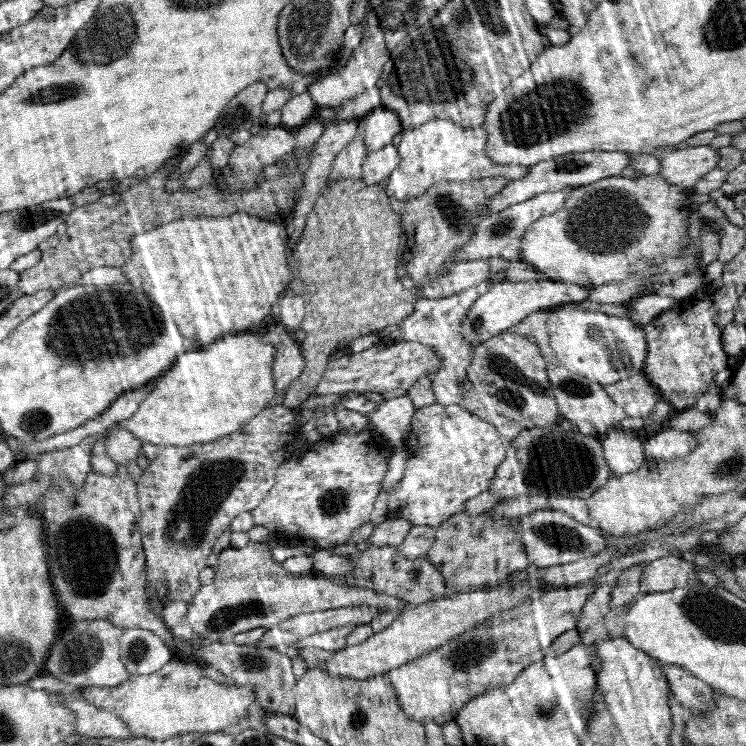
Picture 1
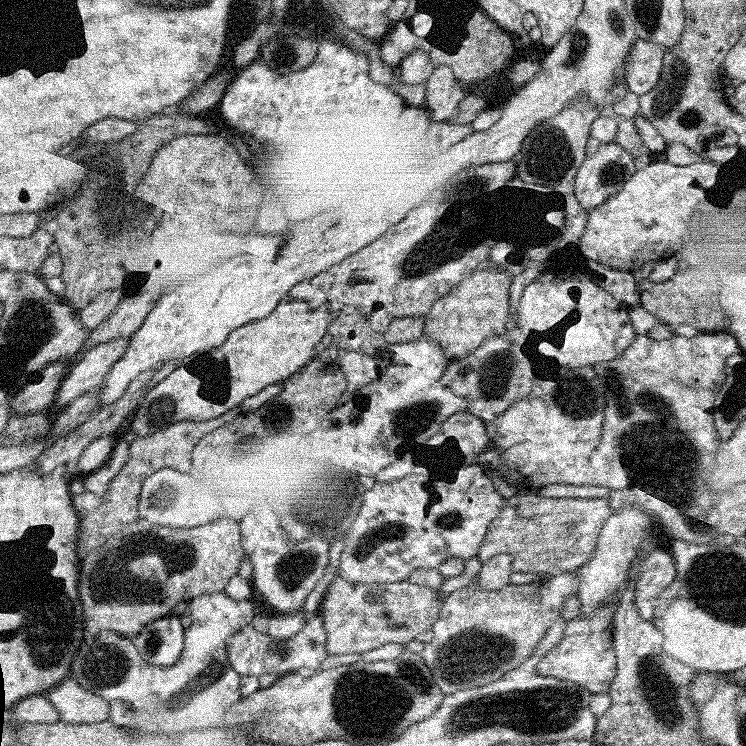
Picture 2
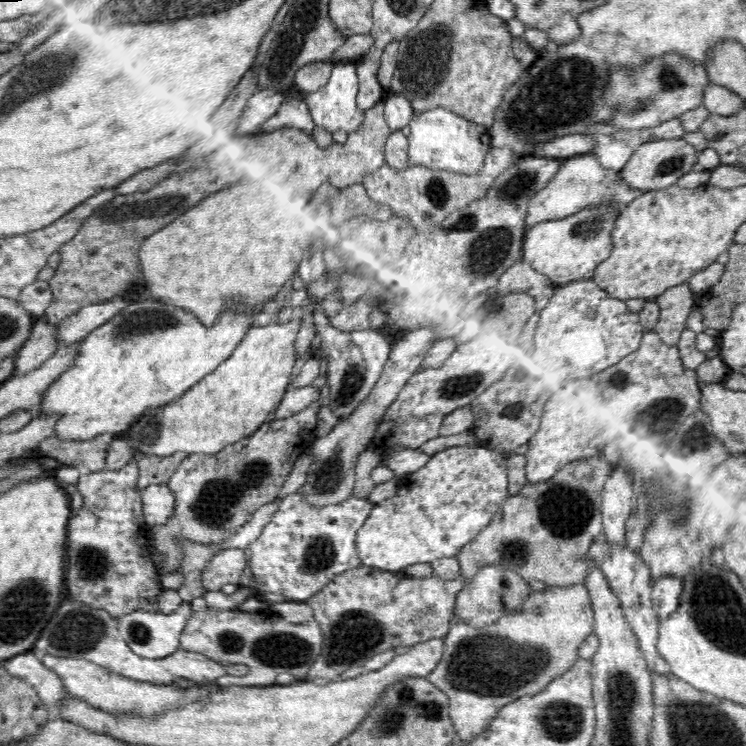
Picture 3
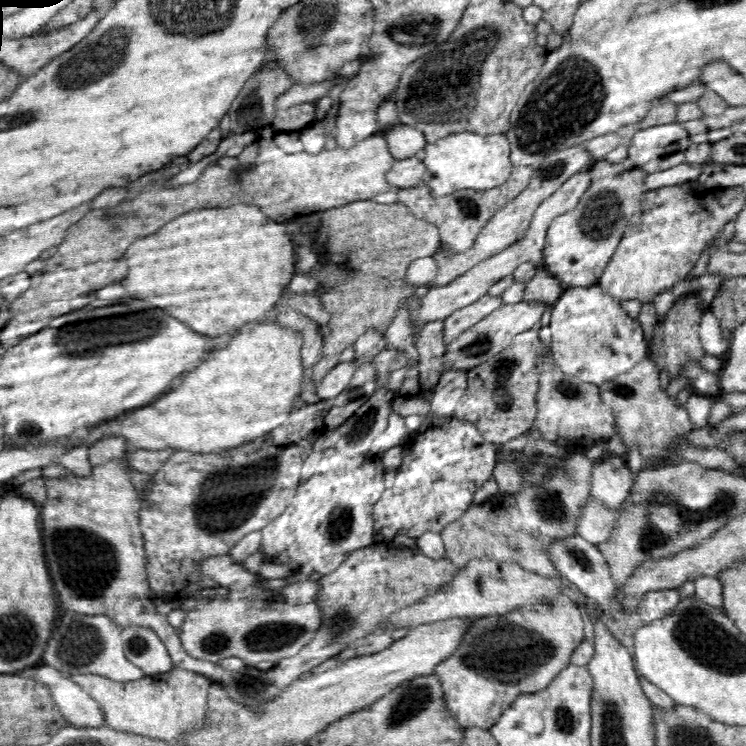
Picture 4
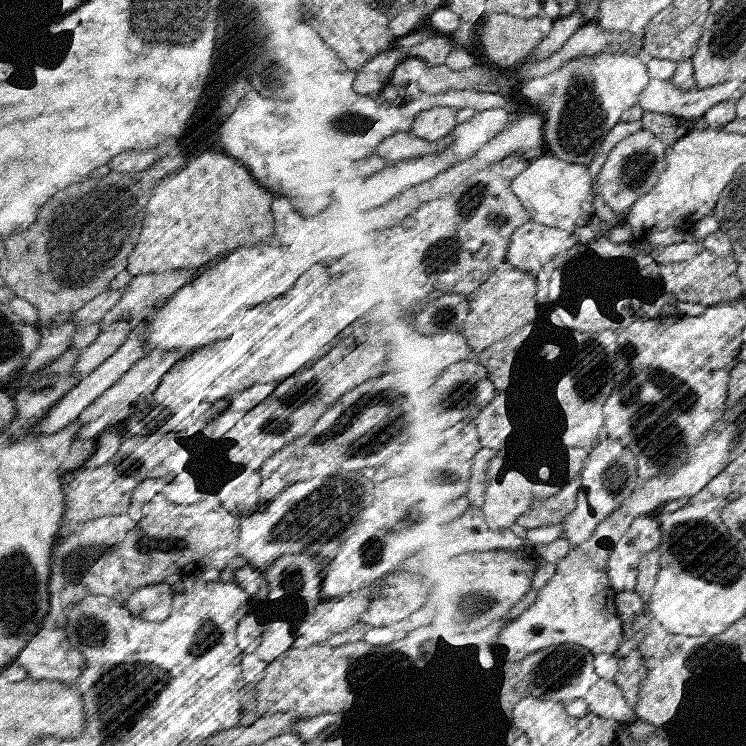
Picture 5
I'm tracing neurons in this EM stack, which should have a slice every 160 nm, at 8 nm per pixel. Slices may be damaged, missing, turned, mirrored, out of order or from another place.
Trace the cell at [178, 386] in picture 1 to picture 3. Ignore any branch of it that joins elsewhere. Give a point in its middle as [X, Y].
[234, 403]

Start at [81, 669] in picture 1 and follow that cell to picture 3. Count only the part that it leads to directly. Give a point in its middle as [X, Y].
[81, 631]

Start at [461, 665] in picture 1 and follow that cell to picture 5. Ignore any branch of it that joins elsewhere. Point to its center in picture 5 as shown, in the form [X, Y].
[480, 588]

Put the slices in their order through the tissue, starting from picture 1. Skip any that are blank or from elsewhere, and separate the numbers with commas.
1, 4, 3, 2, 5

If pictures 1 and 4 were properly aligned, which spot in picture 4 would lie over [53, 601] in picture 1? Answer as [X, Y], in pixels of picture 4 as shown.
[51, 600]

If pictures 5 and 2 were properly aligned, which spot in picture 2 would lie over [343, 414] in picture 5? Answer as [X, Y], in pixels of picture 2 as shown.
[331, 421]

